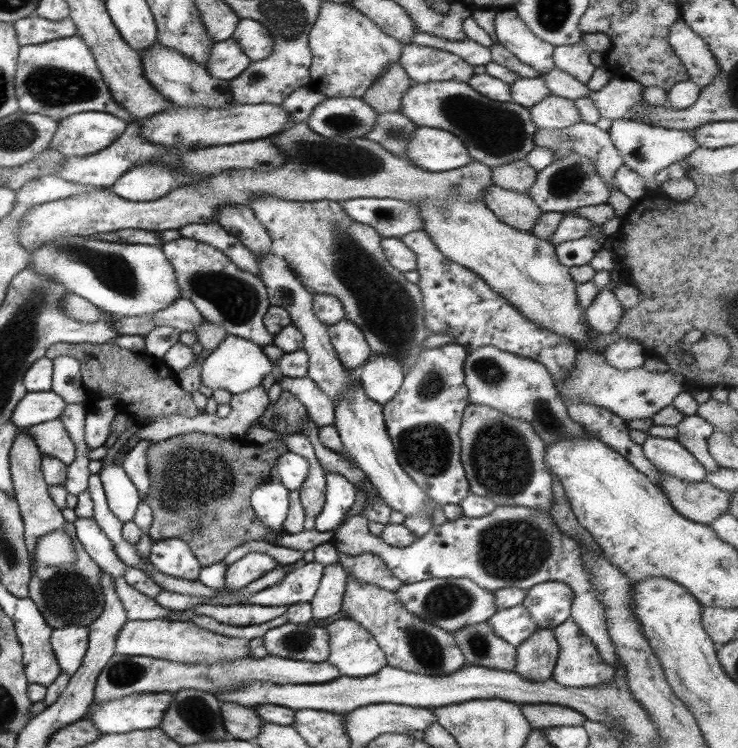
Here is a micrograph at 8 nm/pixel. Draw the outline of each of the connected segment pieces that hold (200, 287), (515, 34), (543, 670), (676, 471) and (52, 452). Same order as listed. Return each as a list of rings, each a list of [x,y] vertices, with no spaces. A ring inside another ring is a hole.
[[[180,237],[161,245],[161,250],[173,267],[179,297],[189,300],[206,322],[257,346],[271,344],[273,335],[261,321],[270,305],[259,277],[239,270],[225,254],[197,240]]]
[[[512,8],[497,10],[493,22],[499,44],[519,61],[536,70],[538,76],[555,67],[551,59],[554,46],[535,37]]]
[[[537,629],[516,647],[513,672],[528,682],[551,680],[557,658],[558,645],[552,629]]]
[[[649,437],[641,444],[645,458],[661,473],[689,482],[701,482],[706,470],[675,440]]]
[[[58,418],[23,427],[20,430],[26,433],[33,444],[37,446],[42,457],[51,456],[66,465],[73,462],[73,442],[68,438],[67,432]]]

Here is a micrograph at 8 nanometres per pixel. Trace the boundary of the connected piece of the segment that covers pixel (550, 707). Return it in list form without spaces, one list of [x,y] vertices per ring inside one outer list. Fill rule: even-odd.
[[[523,704],[518,708],[531,728],[576,727],[582,726],[586,720],[580,713],[553,704]]]

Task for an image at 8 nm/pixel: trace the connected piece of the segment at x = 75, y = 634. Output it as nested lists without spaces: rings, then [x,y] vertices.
[[[63,626],[52,629],[50,646],[60,673],[67,677],[79,669],[88,646],[88,627]]]

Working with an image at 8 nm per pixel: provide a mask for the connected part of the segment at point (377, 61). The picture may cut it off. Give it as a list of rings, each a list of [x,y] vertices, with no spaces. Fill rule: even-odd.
[[[321,1],[317,19],[309,30],[308,47],[312,56],[310,87],[326,97],[360,99],[389,63],[398,63],[403,44],[381,32],[351,5]]]

